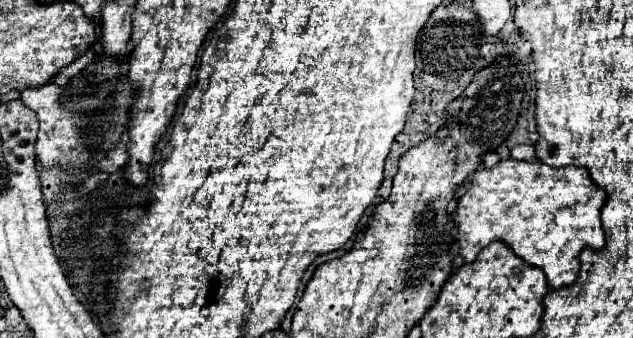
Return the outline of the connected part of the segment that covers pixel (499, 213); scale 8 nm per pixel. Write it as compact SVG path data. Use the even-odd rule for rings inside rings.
M500 160L492 168L480 168L472 176L472 184L468 186L462 200L458 200L458 208L454 214L454 222L458 226L456 242L460 248L460 256L466 264L474 262L478 252L486 248L490 242L500 240L510 250L526 260L526 264L540 268L546 274L548 286L558 290L570 286L578 276L578 256L584 248L600 250L606 244L604 228L600 222L600 210L606 202L606 192L590 182L590 174L576 166L552 168L538 160L520 162L520 160Z

